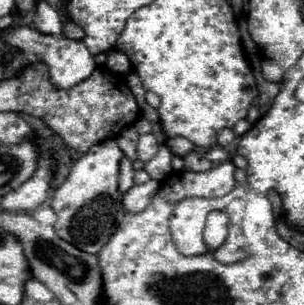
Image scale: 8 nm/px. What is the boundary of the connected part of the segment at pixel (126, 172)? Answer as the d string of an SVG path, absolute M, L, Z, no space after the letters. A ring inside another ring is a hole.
M129 158L121 160L121 172L119 172L119 190L127 192L133 186L133 164Z

